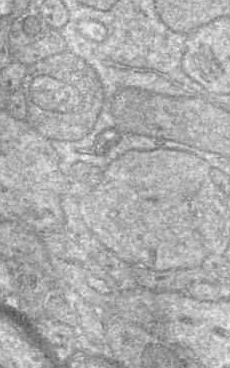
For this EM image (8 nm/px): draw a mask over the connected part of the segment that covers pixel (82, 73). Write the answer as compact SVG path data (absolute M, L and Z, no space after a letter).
M68 49L27 66L21 89L26 100L26 120L46 139L79 140L94 127L103 109L105 93L92 66Z

